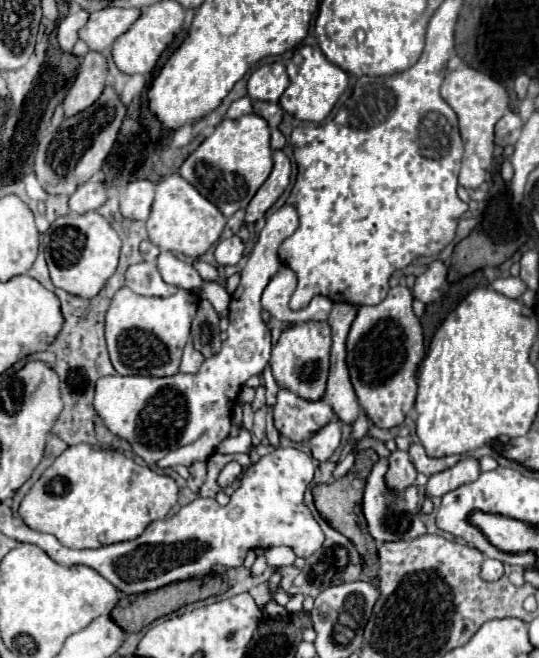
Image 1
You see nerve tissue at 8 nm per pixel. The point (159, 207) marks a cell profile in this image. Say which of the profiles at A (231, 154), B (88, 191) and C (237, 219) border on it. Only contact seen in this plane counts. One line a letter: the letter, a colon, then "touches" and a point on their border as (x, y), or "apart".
A: touches (201, 194)
B: apart
C: touches (223, 228)

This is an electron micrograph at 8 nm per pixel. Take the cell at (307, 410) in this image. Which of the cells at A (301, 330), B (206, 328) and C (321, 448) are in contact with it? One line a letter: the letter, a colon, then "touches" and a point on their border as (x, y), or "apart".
A: touches (299, 395)
B: apart
C: touches (321, 426)

